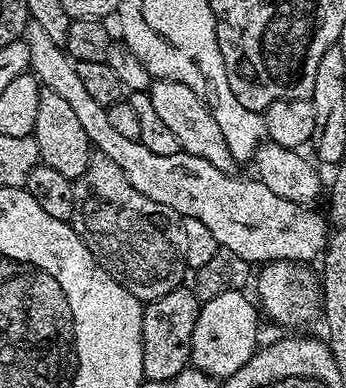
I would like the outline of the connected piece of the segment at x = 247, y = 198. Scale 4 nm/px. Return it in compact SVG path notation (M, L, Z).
M30 23L29 27L25 29L24 39L29 41L31 50L29 67L32 75L41 81L42 89L55 90L55 94L59 94L68 102L73 113L79 117L83 130L87 130L90 144L100 155L111 158L111 162L115 162L115 166L119 166L119 170L123 170L123 174L127 174L127 182L131 182L131 186L135 190L139 190L139 194L159 202L170 213L178 212L178 217L190 216L203 222L203 226L207 226L207 230L211 230L211 234L215 234L220 247L239 254L239 258L249 261L253 266L264 265L270 260L310 262L309 260L315 259L316 256L318 259L324 253L327 247L327 220L322 213L320 216L319 213L312 212L314 210L312 207L296 204L287 198L279 198L279 194L271 194L271 190L267 190L267 186L263 186L261 181L256 178L240 180L237 174L219 170L203 158L195 158L183 151L175 154L154 154L153 151L147 150L147 146L143 146L140 140L122 138L111 127L111 122L107 122L107 108L99 106L99 102L95 102L95 98L91 98L91 93L83 87L83 81L77 73L77 65L64 47L51 42L51 38L44 32L43 26L34 23Z

